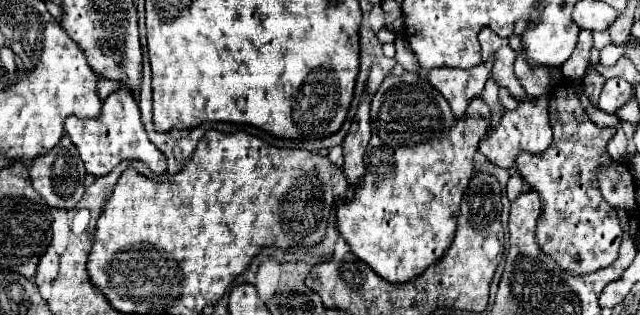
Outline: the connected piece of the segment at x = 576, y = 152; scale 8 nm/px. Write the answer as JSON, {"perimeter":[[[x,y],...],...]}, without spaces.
{"perimeter":[[[561,80],[549,92],[549,120],[553,142],[543,154],[519,154],[517,168],[523,180],[539,192],[541,216],[535,238],[543,254],[549,254],[563,270],[581,276],[615,262],[621,244],[621,226],[615,210],[603,200],[595,184],[595,168],[607,164],[607,142],[615,128],[599,128],[587,116],[579,100],[577,84]]]}

